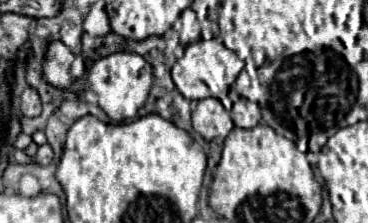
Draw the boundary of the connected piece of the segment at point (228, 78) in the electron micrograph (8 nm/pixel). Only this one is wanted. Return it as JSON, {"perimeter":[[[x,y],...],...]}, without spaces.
{"perimeter":[[[216,39],[199,40],[199,42],[189,44],[185,48],[183,58],[179,58],[175,62],[175,66],[171,68],[171,76],[173,76],[173,82],[175,82],[177,90],[185,98],[203,100],[203,98],[211,96],[211,98],[221,100],[223,106],[227,110],[231,110],[231,100],[229,100],[227,92],[229,92],[231,85],[235,82],[235,78],[239,76],[241,70],[243,70],[243,60],[239,60],[235,52],[227,49]]]}

